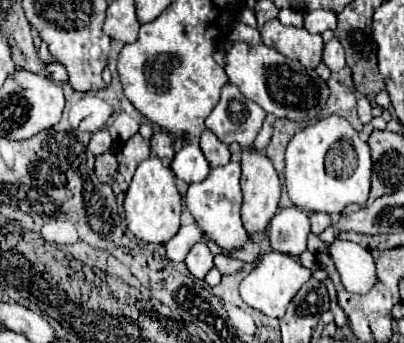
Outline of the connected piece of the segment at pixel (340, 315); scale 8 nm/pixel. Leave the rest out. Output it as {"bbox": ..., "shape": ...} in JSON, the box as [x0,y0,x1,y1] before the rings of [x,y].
{"bbox":[324,279,348,327],"shape":[[[326,279],[324,285],[328,287],[328,293],[330,293],[330,311],[334,313],[334,323],[336,323],[336,327],[344,327],[344,325],[348,323],[348,317],[346,317],[344,309],[342,309],[342,307],[338,305],[338,301],[336,301],[336,289],[334,289],[334,283],[332,283],[330,279]]]}

